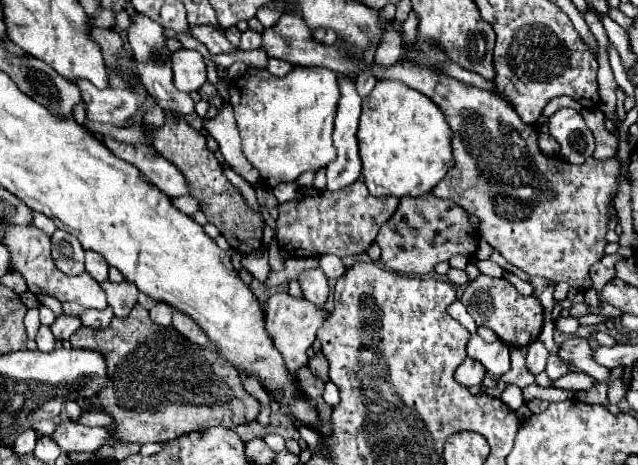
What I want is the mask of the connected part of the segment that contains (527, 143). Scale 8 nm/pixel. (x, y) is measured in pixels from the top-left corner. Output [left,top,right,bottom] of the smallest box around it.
[369,53,619,291]

